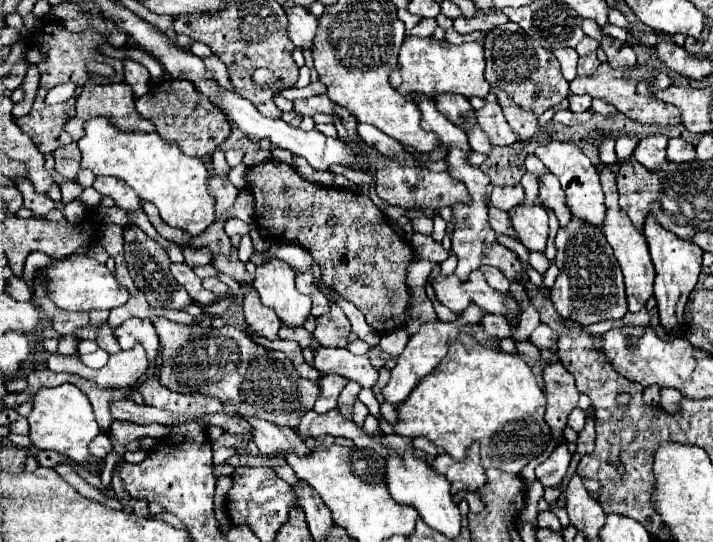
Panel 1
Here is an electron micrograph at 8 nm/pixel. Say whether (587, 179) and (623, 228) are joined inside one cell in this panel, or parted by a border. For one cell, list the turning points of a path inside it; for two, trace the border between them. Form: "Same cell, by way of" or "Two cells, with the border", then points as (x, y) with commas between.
Two cells, with the border (594, 164), (595, 169), (599, 174), (599, 179), (601, 180), (602, 190), (604, 193), (604, 202), (606, 205), (605, 218), (602, 222), (602, 230)

